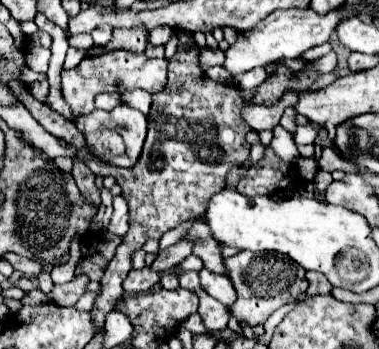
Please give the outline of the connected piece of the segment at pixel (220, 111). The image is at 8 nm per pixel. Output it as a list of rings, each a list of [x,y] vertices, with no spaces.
[[[176,31],[176,37],[178,51],[168,61],[168,83],[160,93],[152,95],[148,135],[140,159],[130,169],[110,165],[130,207],[130,229],[100,279],[100,291],[94,301],[94,309],[98,311],[90,311],[96,333],[104,333],[104,319],[124,293],[122,281],[132,269],[132,255],[148,239],[158,241],[168,229],[202,215],[208,199],[224,189],[226,173],[250,155],[250,143],[244,141],[244,135],[252,129],[240,117],[244,101],[236,85],[216,83],[204,75],[196,53],[188,53],[198,51],[192,33]]]

